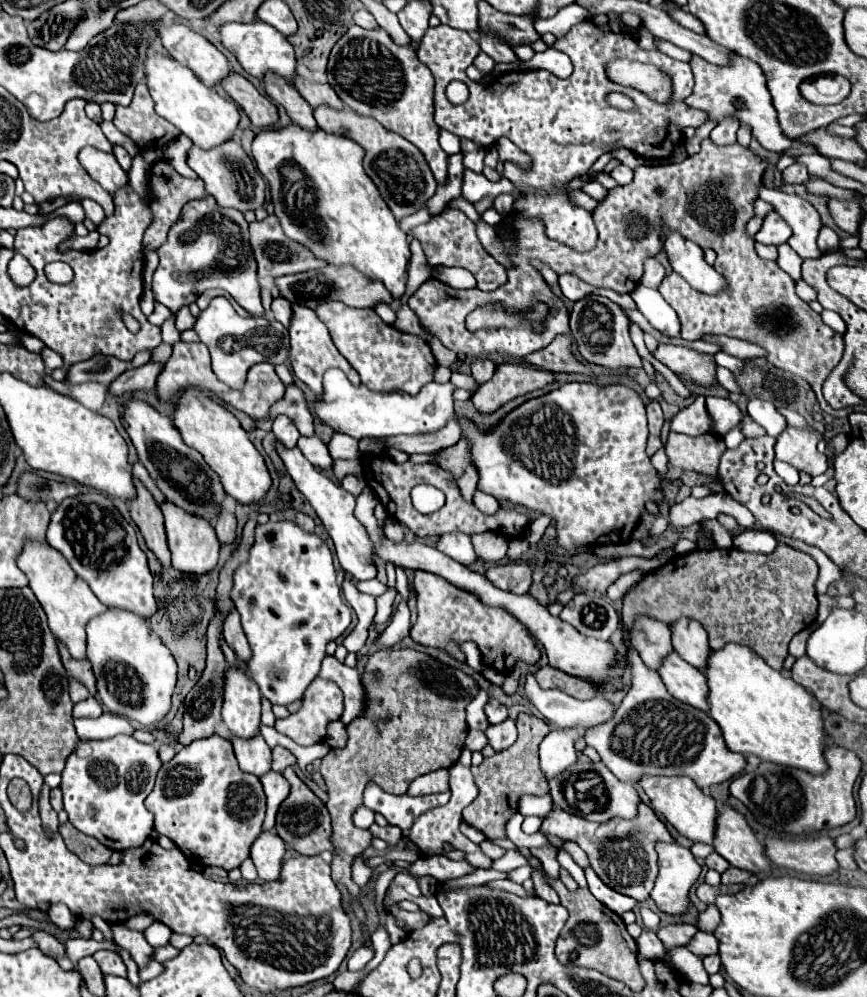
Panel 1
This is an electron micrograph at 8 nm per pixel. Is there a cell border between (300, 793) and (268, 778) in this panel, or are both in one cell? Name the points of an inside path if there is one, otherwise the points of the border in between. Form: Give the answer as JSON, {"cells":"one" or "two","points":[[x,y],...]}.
{"cells":"two","points":[[274,830],[279,807],[291,792],[291,784],[285,779],[283,774]]}

